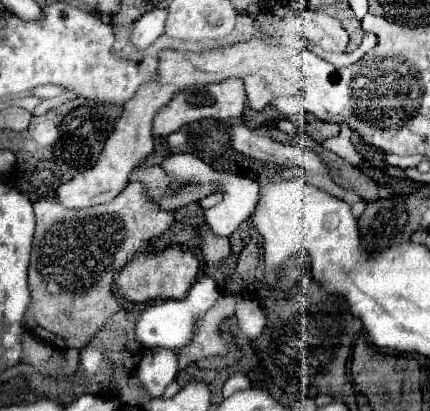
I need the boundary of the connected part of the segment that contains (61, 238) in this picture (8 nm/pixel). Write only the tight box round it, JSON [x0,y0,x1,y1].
[26,181,176,347]

